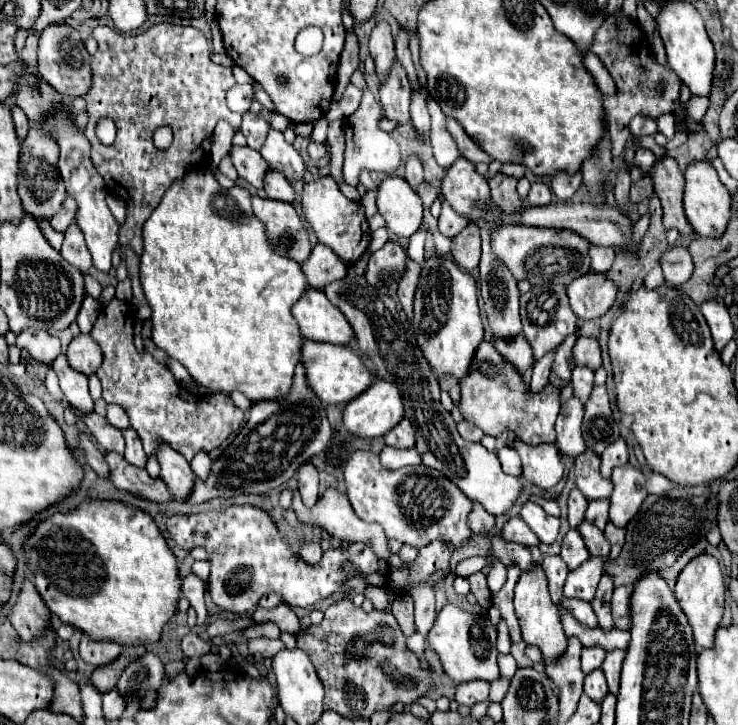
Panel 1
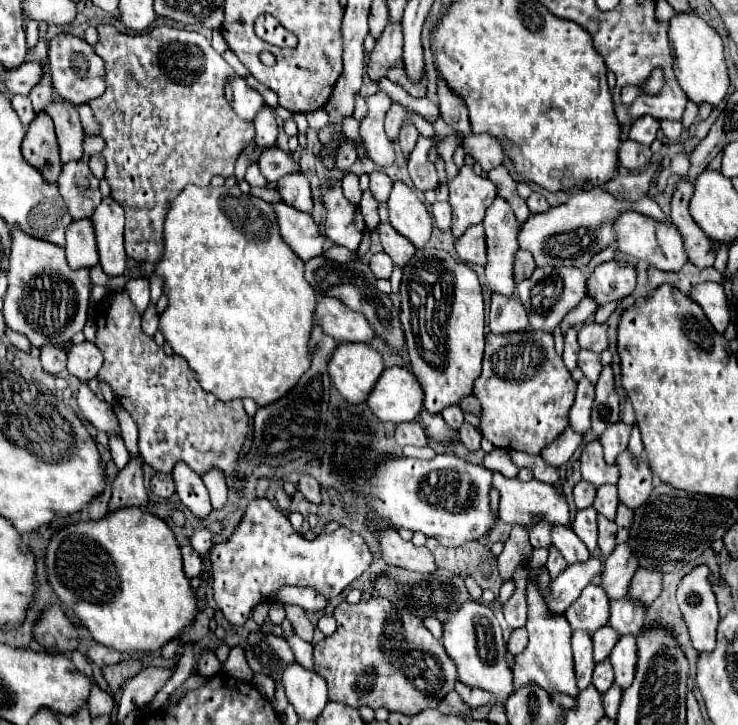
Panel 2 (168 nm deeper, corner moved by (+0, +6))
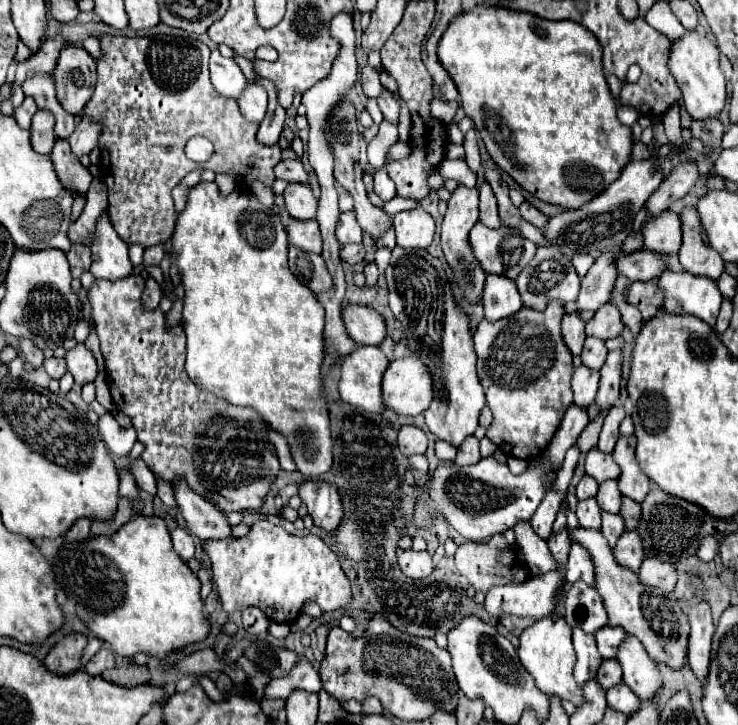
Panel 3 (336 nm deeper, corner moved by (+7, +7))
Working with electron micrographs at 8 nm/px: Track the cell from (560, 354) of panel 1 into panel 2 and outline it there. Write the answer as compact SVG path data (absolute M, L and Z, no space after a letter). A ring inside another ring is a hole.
M568 329L566 335L564 335L564 355L562 355L568 371L572 371L576 367L578 351L580 351L580 347L578 347L578 341L576 341L576 331Z

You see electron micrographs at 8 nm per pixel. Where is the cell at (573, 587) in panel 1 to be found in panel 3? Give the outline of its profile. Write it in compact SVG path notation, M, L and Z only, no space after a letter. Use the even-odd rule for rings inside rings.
M561 572L533 576L521 584L493 586L485 598L485 610L495 620L499 620L505 614L543 618L551 614L561 588L563 588Z

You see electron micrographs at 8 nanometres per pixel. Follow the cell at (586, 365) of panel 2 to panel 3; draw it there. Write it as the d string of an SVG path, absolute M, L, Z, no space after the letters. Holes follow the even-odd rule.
M589 336L585 340L585 346L583 346L583 352L581 352L581 360L587 368L593 368L593 370L599 370L605 362L605 356L607 356L607 348L605 348L605 340L597 340L595 336Z

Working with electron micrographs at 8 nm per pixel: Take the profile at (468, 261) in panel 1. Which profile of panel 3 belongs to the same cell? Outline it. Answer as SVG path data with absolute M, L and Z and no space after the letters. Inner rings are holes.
M481 222L471 230L471 248L487 274L505 274L511 280L517 278L537 250L517 228L487 228Z

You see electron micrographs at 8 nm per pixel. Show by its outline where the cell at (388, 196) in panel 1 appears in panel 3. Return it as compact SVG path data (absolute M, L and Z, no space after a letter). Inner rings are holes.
M405 210L393 216L397 244L401 248L429 248L435 236L435 220L425 210Z

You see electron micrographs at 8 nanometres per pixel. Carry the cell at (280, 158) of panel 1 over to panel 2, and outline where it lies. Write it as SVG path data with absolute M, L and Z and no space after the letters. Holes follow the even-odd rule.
M264 105L264 109L258 113L256 121L254 121L254 127L256 127L256 145L258 147L274 147L276 141L278 141L278 125L276 125L276 117L274 117L274 111Z

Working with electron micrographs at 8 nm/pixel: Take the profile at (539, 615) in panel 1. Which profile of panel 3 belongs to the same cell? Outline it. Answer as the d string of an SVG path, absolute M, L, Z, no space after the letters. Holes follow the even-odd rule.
M559 616L557 620L541 618L541 620L537 620L537 624L529 626L521 634L519 640L521 640L521 644L517 648L519 660L525 666L525 670L535 678L539 690L545 694L553 694L561 700L569 700L575 704L575 708L581 706L583 692L581 692L581 686L577 686L573 680L575 652L573 652L573 644L571 644L571 628L569 628L569 624L565 624L565 618L563 616Z

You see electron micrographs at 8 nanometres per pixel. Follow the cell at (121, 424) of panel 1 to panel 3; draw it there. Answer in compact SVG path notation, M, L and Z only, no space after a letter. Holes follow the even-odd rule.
M137 458L131 466L133 466L133 476L135 476L135 480L137 480L137 486L155 496L155 494L157 494L157 484L155 484L155 478L151 476L149 468L145 468L145 462L141 462L141 460Z

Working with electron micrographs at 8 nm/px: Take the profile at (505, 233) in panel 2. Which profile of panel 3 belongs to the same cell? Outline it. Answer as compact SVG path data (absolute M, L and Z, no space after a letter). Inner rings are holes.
M479 184L479 220L489 228L499 228L499 212L497 212L497 200L489 188L489 184Z

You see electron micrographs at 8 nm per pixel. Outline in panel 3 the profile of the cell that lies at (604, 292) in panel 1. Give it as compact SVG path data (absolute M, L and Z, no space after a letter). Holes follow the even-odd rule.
M647 248L627 254L627 256L619 256L615 264L617 264L619 274L625 274L631 282L653 280L653 278L659 278L667 270L663 256L657 256L655 252L649 252Z

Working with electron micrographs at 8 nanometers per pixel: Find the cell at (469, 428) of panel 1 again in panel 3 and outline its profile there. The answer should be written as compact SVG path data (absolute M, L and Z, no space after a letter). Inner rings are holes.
M469 436L459 452L457 452L457 458L453 460L453 464L457 466L465 466L465 464L477 464L481 460L481 454L479 454L479 440L475 436Z

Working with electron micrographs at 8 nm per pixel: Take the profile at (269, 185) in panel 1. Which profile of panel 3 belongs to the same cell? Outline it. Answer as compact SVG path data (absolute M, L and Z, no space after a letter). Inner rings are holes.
M289 184L285 190L285 208L295 220L313 220L317 214L317 198L305 184Z

